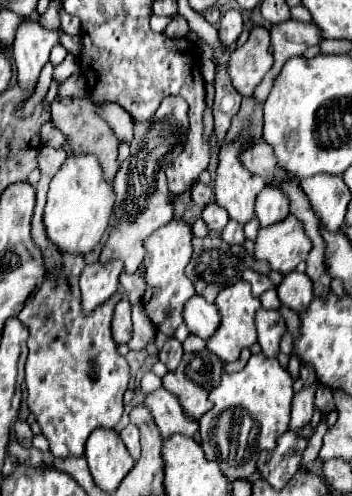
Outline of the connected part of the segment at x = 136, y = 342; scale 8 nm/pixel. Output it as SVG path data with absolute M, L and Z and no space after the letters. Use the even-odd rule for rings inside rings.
M142 305L132 307L132 321L134 321L134 335L128 343L128 347L130 347L130 351L140 351L146 347L150 337L154 337L156 329L154 329L152 321L146 317L146 311Z

